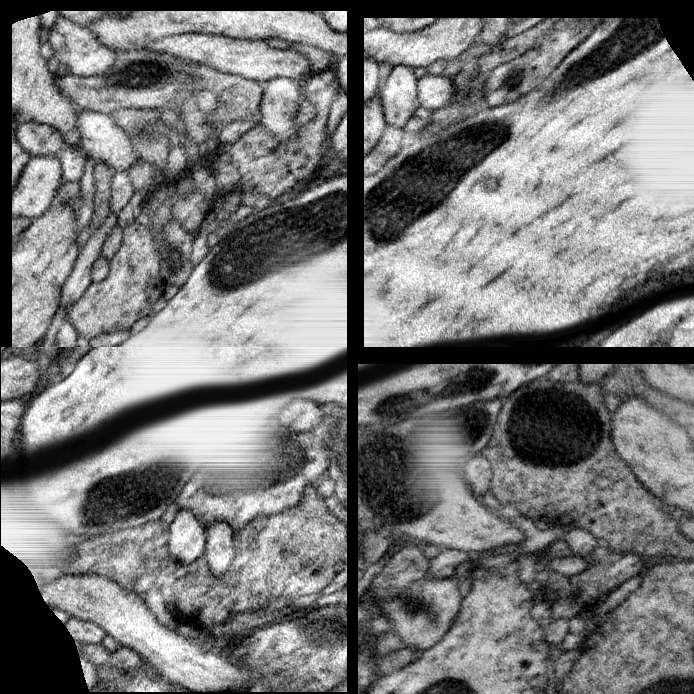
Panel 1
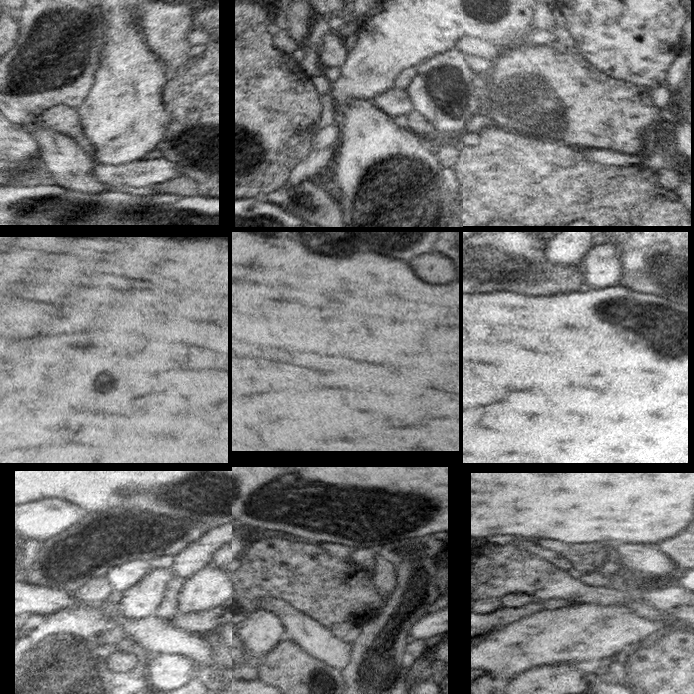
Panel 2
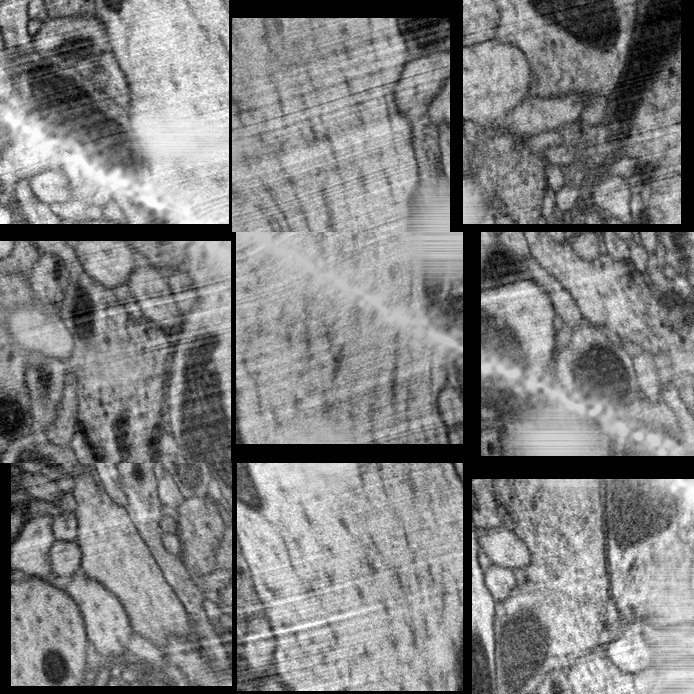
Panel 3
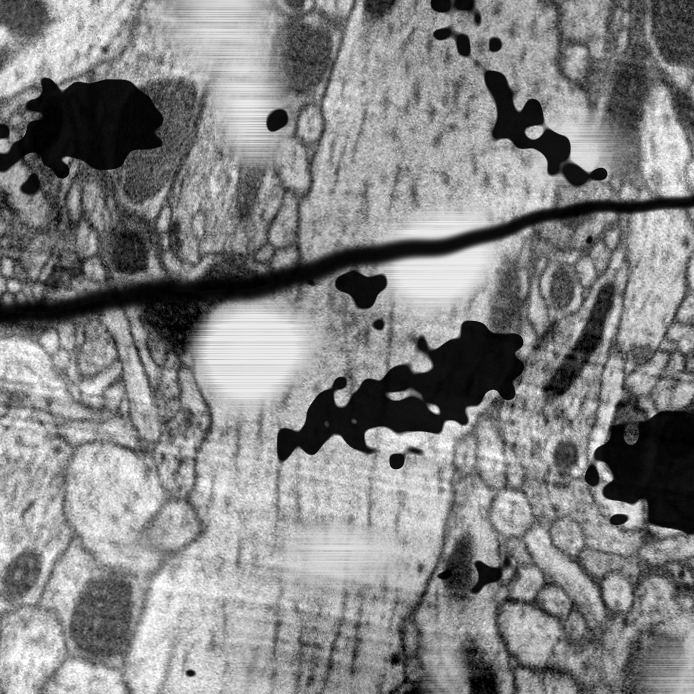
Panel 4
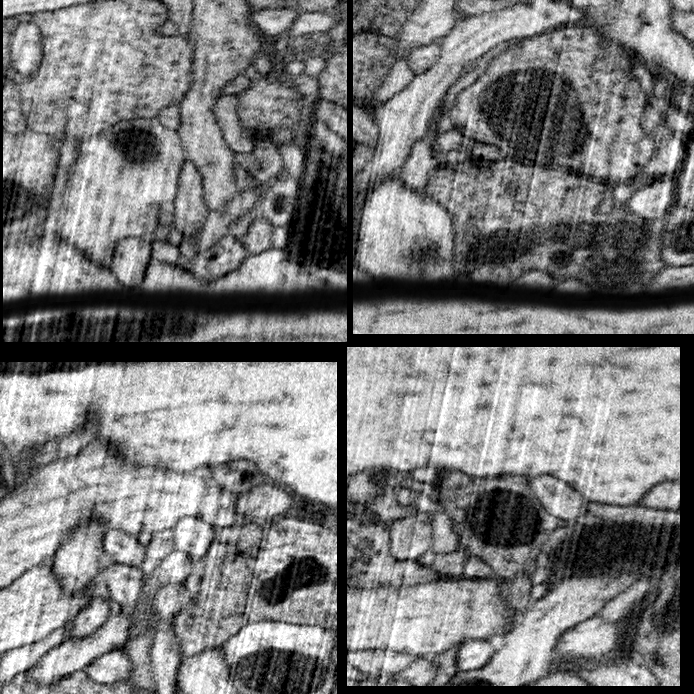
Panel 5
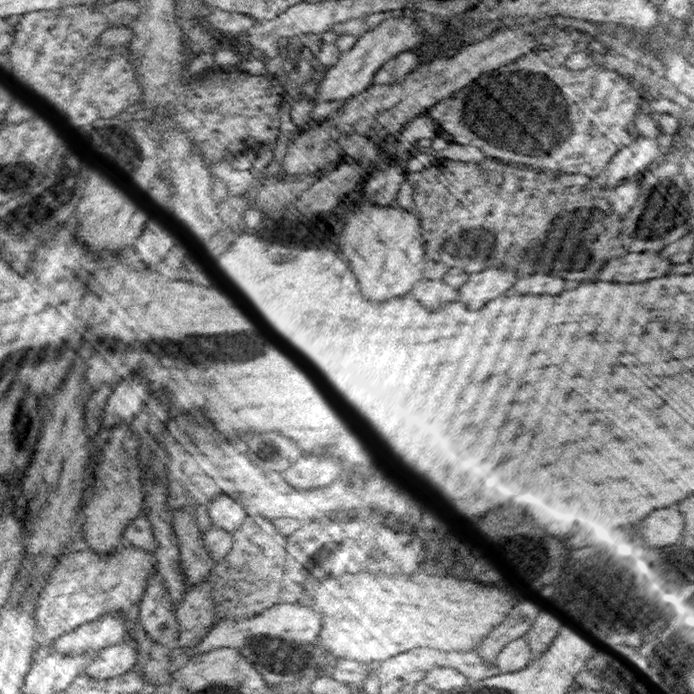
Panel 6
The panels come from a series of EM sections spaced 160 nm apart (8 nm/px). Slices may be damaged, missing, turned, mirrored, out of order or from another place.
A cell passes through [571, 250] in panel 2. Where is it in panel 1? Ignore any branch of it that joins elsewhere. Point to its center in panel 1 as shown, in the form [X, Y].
[218, 553]

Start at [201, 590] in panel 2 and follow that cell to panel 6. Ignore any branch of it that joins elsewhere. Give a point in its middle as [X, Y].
[226, 512]

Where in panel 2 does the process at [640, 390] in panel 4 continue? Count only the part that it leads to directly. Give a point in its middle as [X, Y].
[319, 641]

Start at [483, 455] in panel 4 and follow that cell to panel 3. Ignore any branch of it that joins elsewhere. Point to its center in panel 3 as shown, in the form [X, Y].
[148, 286]

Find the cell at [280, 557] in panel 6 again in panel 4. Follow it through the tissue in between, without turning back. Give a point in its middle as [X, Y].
[549, 500]

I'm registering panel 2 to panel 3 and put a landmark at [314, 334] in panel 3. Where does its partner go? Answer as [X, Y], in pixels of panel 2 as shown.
[328, 393]

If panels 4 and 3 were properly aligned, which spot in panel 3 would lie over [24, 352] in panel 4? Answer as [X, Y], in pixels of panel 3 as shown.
[585, 170]

